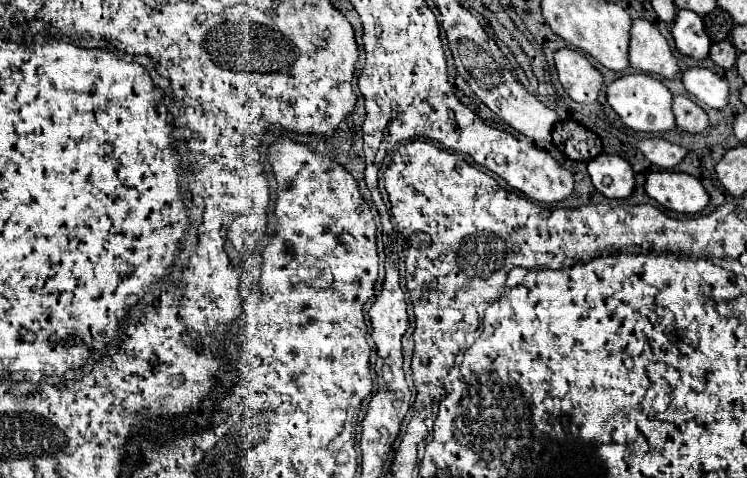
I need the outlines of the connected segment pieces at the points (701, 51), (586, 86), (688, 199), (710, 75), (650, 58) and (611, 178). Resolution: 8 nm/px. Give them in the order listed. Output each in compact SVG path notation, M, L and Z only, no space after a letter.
M681 9L675 17L673 25L673 37L677 49L693 59L707 59L711 49L711 39L705 31L701 15L695 15L693 11Z
M559 49L555 53L559 81L567 95L577 103L593 103L603 87L603 75L575 49Z
M653 171L647 177L645 191L659 205L677 213L701 213L709 203L705 187L687 173Z
M691 67L683 73L683 85L701 103L713 109L725 109L729 105L729 81L713 73L711 69Z
M635 19L631 27L629 65L639 73L671 79L679 73L679 63L671 53L667 39L647 19Z
M597 155L587 163L591 181L607 199L627 199L635 187L635 173L631 165L619 155Z

